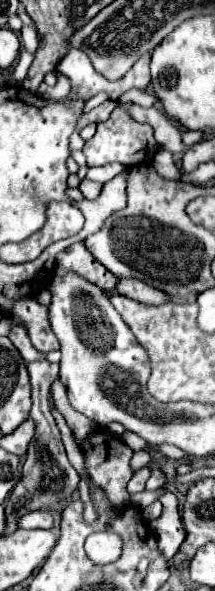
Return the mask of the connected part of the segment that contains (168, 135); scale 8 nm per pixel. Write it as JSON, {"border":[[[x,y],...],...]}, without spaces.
{"border":[[[132,106],[130,116],[136,118],[138,122],[150,124],[154,130],[154,138],[158,140],[160,148],[170,150],[172,154],[184,152],[184,144],[182,144],[182,130],[156,106],[152,108],[142,108],[142,106]]]}

